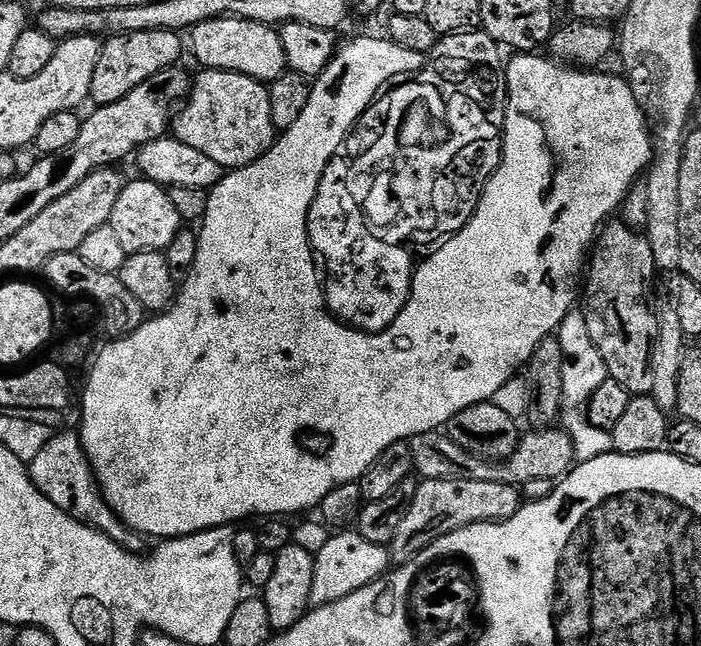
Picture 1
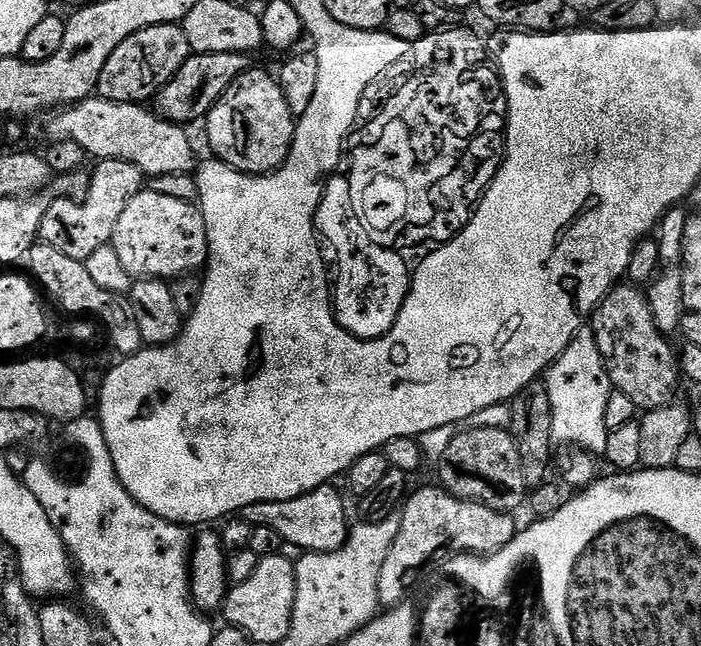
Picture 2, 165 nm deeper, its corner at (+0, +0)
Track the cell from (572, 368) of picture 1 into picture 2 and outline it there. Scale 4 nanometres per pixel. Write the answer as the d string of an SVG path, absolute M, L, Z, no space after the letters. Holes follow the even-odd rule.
M591 327L580 328L570 346L566 346L566 350L562 350L560 357L549 366L546 387L553 414L553 441L557 445L569 444L567 447L572 450L603 454L609 433L606 430L606 402L610 402L614 389Z

